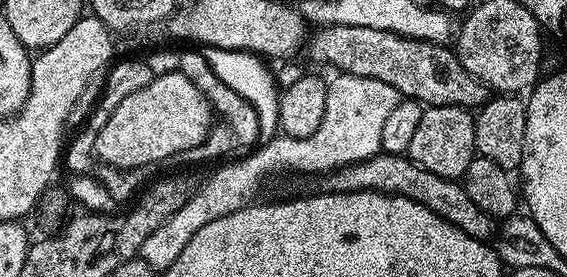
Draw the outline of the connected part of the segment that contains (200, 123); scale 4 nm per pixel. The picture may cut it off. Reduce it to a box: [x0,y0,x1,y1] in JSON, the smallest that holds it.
[99,71,218,163]

